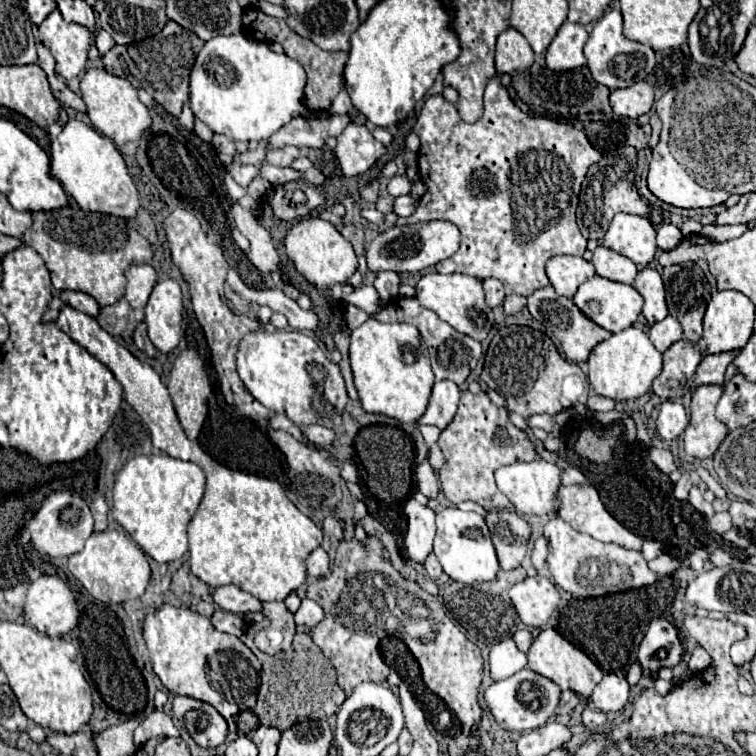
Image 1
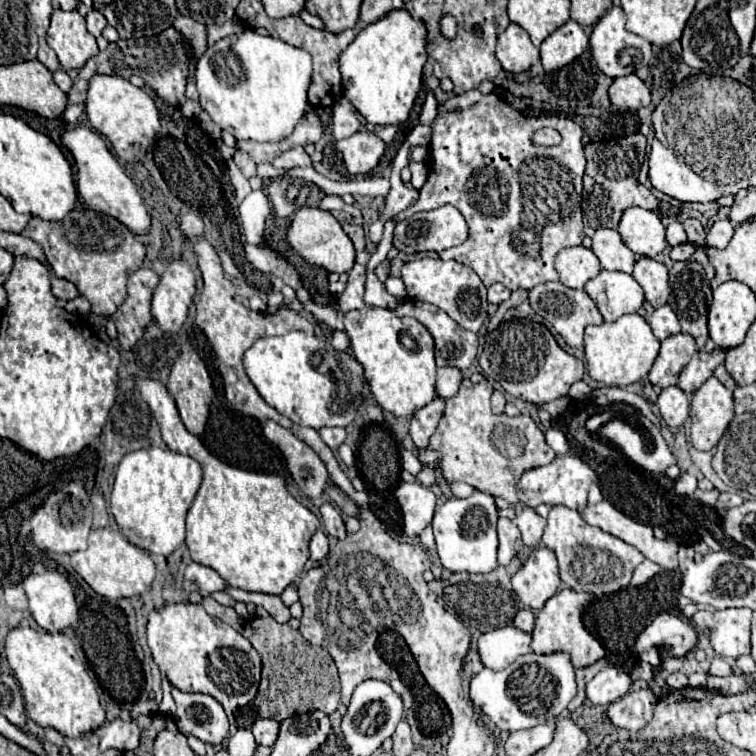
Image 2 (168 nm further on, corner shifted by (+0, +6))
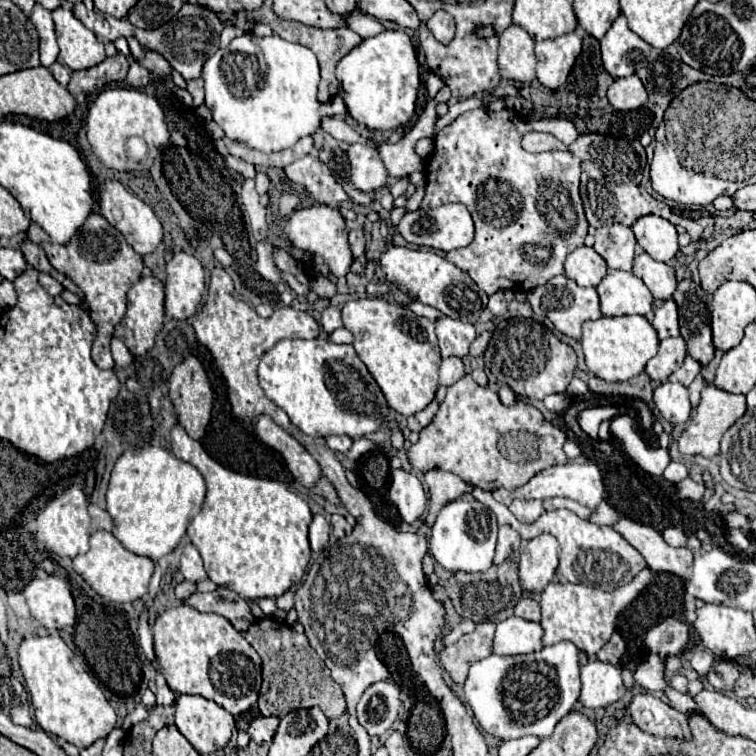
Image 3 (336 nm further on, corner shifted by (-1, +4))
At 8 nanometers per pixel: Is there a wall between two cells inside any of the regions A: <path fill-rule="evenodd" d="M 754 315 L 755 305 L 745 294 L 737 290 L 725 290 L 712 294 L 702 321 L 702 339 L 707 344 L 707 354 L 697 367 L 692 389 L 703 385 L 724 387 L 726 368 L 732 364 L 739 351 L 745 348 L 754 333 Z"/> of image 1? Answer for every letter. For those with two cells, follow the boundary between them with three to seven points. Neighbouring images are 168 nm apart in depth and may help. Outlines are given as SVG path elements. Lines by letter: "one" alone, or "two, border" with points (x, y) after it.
A: two, border (738, 351), (731, 349), (719, 353), (707, 353)

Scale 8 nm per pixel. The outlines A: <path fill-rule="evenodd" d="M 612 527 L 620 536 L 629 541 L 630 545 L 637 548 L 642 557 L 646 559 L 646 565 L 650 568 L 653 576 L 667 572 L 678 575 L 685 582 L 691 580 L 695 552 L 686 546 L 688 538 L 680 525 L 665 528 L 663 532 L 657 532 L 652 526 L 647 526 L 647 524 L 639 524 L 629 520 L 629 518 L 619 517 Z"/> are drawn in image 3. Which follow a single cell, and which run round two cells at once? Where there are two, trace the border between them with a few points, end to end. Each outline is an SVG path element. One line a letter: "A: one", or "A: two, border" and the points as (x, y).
A: two, border (661, 532), (661, 536), (667, 543), (685, 546)

